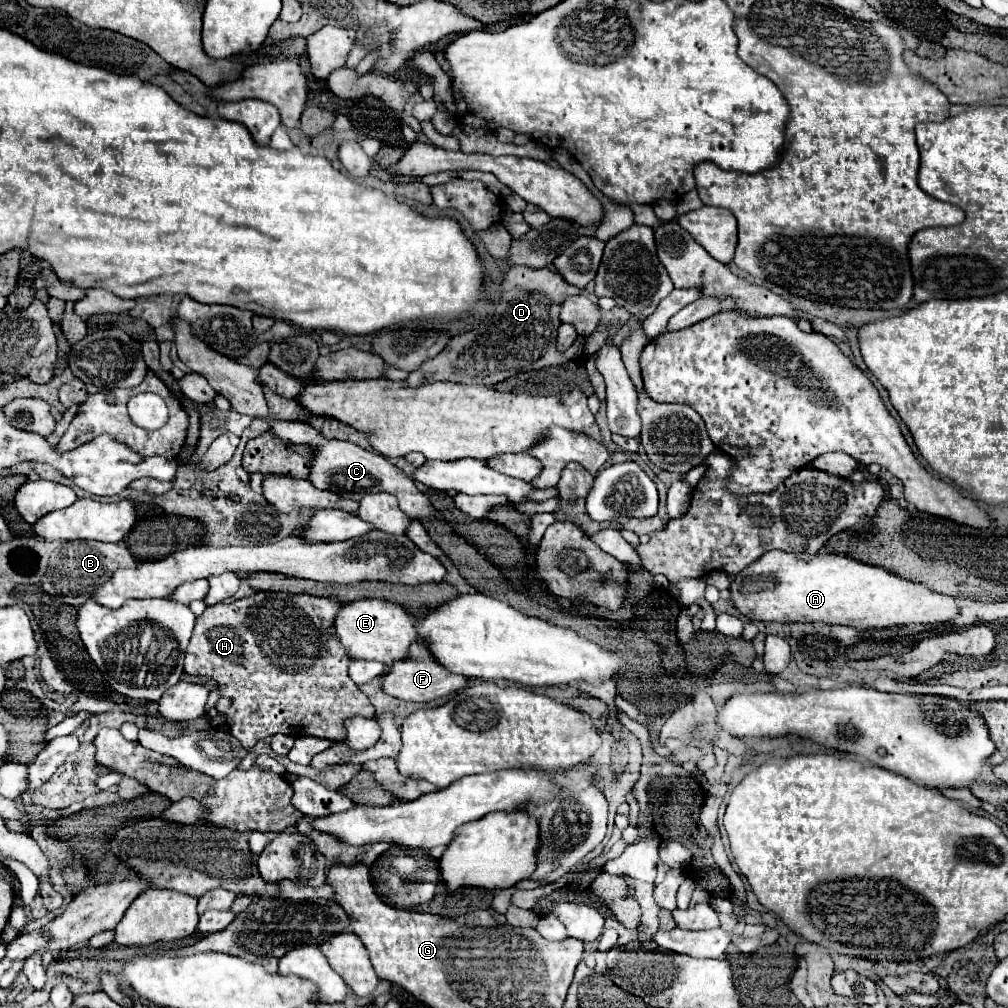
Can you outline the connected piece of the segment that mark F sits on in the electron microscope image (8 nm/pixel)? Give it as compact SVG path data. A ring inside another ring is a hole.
M418 642L414 644L414 648L410 648L410 660L404 660L402 664L392 664L388 674L384 676L384 684L382 690L394 698L400 700L410 700L410 702L430 702L436 698L444 698L450 696L458 690L462 690L466 684L470 682L470 678L460 676L450 672L448 668L444 668L430 652L426 642Z

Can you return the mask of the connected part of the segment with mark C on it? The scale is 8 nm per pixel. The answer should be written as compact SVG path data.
M276 420L270 424L270 430L274 430L274 434L278 438L282 438L284 442L310 444L314 448L314 464L312 464L308 480L316 488L330 488L332 492L338 492L340 496L346 496L350 500L362 500L366 494L374 494L374 492L390 492L398 498L400 510L406 516L420 520L420 522L440 518L440 512L432 506L430 498L416 488L416 482L410 476L406 476L404 472L400 472L400 468L396 464L392 464L384 456L376 454L374 450L364 450L352 442L326 440L312 426L308 426L304 422Z

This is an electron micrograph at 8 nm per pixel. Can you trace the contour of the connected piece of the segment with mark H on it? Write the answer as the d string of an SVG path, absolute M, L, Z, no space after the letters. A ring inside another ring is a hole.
M254 592L248 598L242 600L234 600L234 602L222 602L222 604L214 604L208 606L204 610L202 616L198 616L196 626L194 626L194 634L190 638L188 650L186 650L186 662L184 662L184 672L190 676L208 676L212 680L218 682L218 688L222 690L222 698L218 700L216 708L218 712L222 712L228 718L230 724L230 732L234 736L238 736L238 740L242 740L244 748L252 748L258 740L268 738L270 734L290 734L290 736L318 736L318 738L328 738L332 742L344 742L346 740L346 728L344 722L348 718L354 716L362 716L362 718L374 718L374 706L370 704L368 696L350 680L348 676L348 664L352 662L352 658L346 654L344 646L338 642L338 636L334 634L334 618L336 614L342 610L342 602L338 604L338 600L334 598L324 598L324 596L310 596L310 594L290 594L290 592Z

